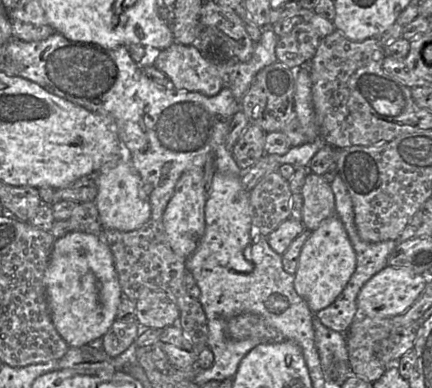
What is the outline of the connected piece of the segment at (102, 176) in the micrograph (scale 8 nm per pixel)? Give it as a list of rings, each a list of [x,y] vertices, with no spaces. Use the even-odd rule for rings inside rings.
[[[122,147],[121,159],[107,172],[98,171],[96,176],[98,194],[94,200],[102,225],[108,229],[129,232],[139,229],[151,217],[151,205],[148,199],[139,196],[139,187],[143,182],[132,165],[130,151]]]

